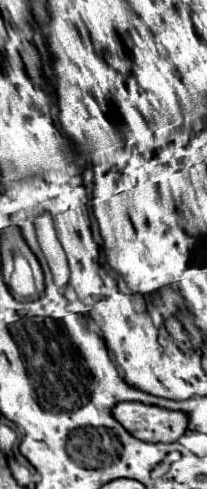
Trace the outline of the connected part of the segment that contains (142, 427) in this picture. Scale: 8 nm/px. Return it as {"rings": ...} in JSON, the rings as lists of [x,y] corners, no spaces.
{"rings":[[[134,401],[116,403],[112,417],[130,435],[146,443],[174,443],[184,435],[188,427],[188,419],[180,411],[168,411]]]}

